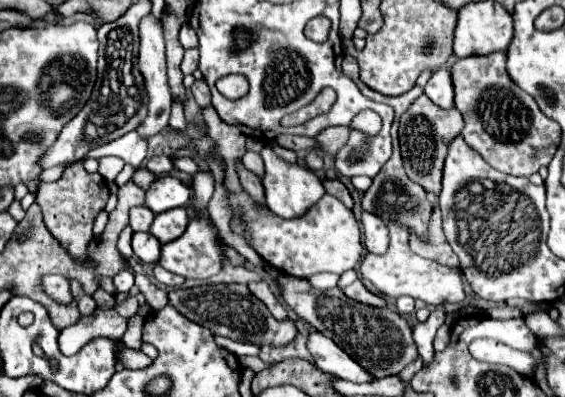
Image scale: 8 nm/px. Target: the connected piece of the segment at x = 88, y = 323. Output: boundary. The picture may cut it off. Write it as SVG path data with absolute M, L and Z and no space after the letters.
M96 309L92 315L82 317L72 327L62 329L62 333L60 333L60 347L64 349L64 355L74 355L90 339L100 337L100 335L122 339L122 335L126 333L126 325L128 325L128 321L124 317L120 317L116 313L116 309L110 309L110 311Z

